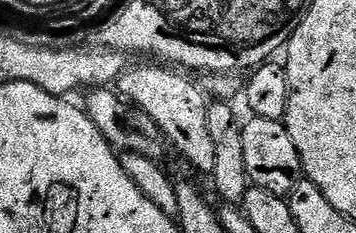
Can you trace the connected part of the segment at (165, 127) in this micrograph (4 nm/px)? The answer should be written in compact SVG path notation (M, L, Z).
M158 66L162 68L132 68L129 67L118 81L118 92L121 97L129 104L137 104L138 107L144 108L144 112L164 131L164 136L197 168L204 174L211 174L214 170L214 142L210 138L210 129L206 127L206 110L209 101L204 100L200 93L200 88L192 80L187 80L179 71L173 70L168 66Z

